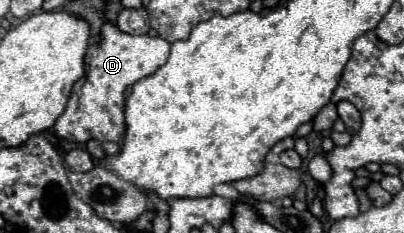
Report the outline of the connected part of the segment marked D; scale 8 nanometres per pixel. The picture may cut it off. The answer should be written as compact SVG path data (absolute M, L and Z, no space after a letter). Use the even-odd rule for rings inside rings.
M103 25L99 45L87 51L87 71L73 85L69 103L53 125L55 133L71 143L87 143L91 139L99 139L99 143L123 143L123 131L127 131L127 123L123 123L125 87L161 67L169 57L169 47L171 45L161 37L127 35L121 33L115 25Z

